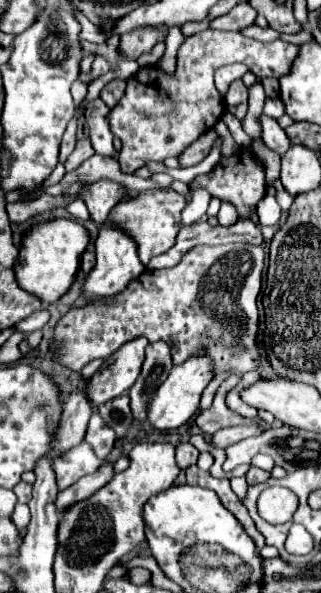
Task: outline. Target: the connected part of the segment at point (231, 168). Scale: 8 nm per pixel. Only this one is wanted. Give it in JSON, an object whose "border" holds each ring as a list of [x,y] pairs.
{"border":[[[239,150],[239,152],[235,152],[229,158],[221,158],[219,164],[209,174],[197,176],[191,182],[191,188],[209,190],[211,196],[231,202],[241,216],[247,216],[265,194],[265,172],[263,172],[263,166],[253,156],[249,156],[249,152]]]}

